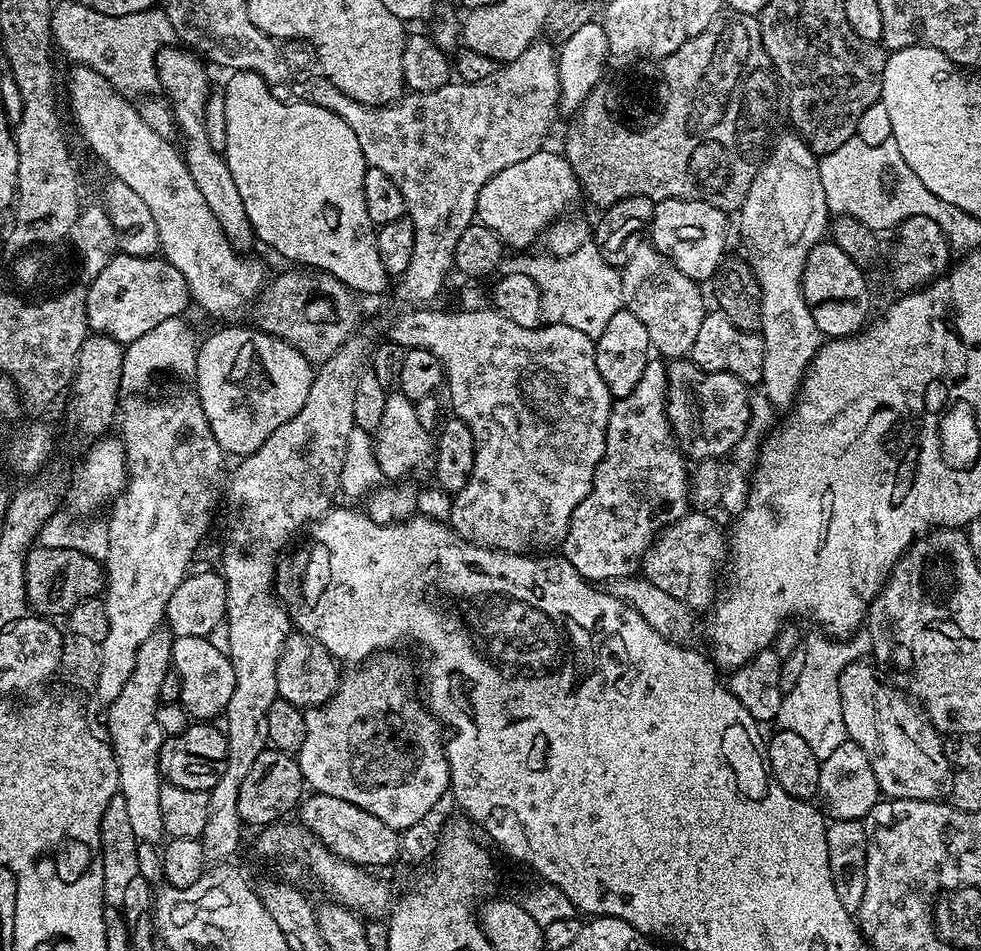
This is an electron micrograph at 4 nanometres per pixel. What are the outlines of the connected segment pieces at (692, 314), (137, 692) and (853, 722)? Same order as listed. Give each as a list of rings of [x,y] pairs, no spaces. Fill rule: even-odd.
[[[644,242],[630,252],[625,257],[626,266],[623,265],[621,273],[624,308],[646,327],[649,347],[659,357],[666,360],[687,357],[706,315],[699,283],[673,268],[651,243]]]
[[[157,630],[142,642],[138,650],[138,658],[134,658],[134,670],[130,678],[126,678],[126,686],[122,686],[122,694],[118,694],[116,700],[107,705],[108,708],[108,736],[107,743],[112,745],[112,753],[116,755],[118,762],[118,776],[120,778],[119,795],[126,798],[126,810],[130,822],[134,825],[136,839],[147,842],[153,846],[159,845],[165,839],[162,826],[162,806],[158,803],[158,794],[162,777],[160,775],[160,751],[165,742],[162,726],[158,726],[158,710],[160,709],[160,687],[166,678],[166,674],[172,668],[172,642],[173,635],[167,630]]]
[[[853,662],[846,665],[838,678],[838,694],[842,698],[842,718],[846,721],[848,739],[853,740],[856,745],[864,751],[866,758],[870,758],[870,770],[874,770],[874,778],[878,782],[881,793],[883,793],[885,797],[894,800],[936,800],[937,797],[939,797],[939,792],[942,791],[943,788],[945,791],[950,784],[950,765],[944,753],[945,737],[929,722],[924,709],[921,708],[911,696],[901,692],[898,688],[893,688],[887,679],[881,678],[878,675],[877,669],[873,667],[871,663],[868,663],[869,665],[864,663],[868,662]]]

